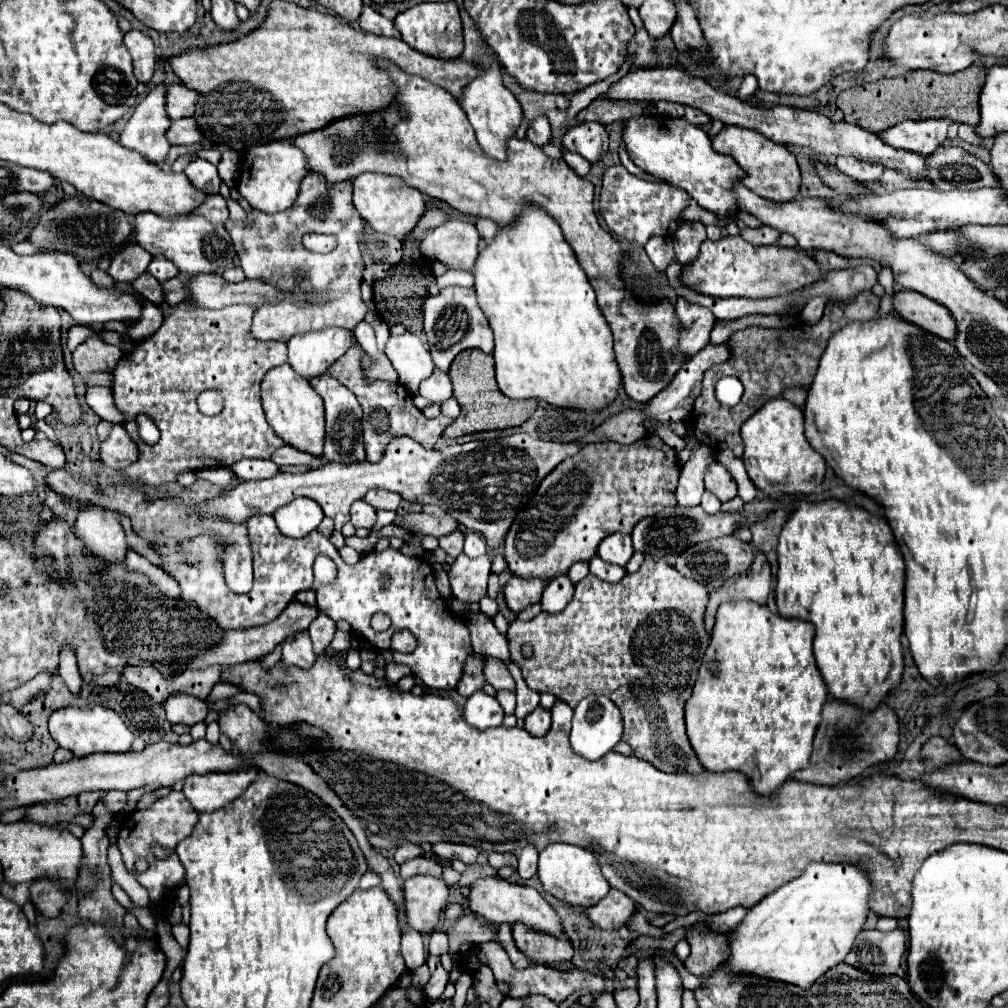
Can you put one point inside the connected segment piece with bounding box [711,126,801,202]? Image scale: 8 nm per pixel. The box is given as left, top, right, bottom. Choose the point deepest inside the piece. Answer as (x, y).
(770, 169)

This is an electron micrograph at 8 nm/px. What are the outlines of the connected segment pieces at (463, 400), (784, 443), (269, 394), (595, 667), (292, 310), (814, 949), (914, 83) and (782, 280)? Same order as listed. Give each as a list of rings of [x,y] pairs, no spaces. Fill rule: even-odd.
[[[465,350],[457,354],[449,368],[449,378],[453,382],[453,396],[461,406],[461,416],[445,428],[445,438],[459,438],[463,434],[473,434],[481,430],[513,428],[529,420],[531,414],[537,410],[537,400],[511,400],[497,388],[493,356],[481,350]]]
[[[777,396],[761,406],[741,428],[745,444],[743,462],[753,484],[767,496],[811,494],[825,476],[823,456],[809,444],[803,432],[803,410],[787,398]]]
[[[289,364],[271,368],[261,382],[261,404],[267,414],[269,426],[275,430],[279,438],[283,438],[289,446],[321,456],[323,454],[323,438],[325,438],[325,420],[323,420],[323,400],[313,390],[309,380],[297,374]]]
[[[647,560],[635,574],[627,574],[621,582],[609,584],[589,574],[575,584],[573,600],[559,614],[541,612],[533,620],[515,620],[507,630],[511,658],[521,666],[525,682],[535,692],[549,692],[565,700],[571,708],[587,694],[605,694],[623,716],[623,742],[633,750],[633,756],[653,764],[669,774],[703,774],[695,750],[685,732],[683,708],[691,698],[697,678],[699,660],[709,644],[709,634],[703,626],[707,606],[707,590],[697,580],[681,576],[667,562]],[[529,644],[533,656],[525,658],[521,648]]]
[[[309,172],[307,178],[301,182],[299,196],[295,204],[277,214],[255,212],[251,208],[245,220],[227,220],[225,228],[229,230],[245,276],[249,280],[261,280],[265,284],[273,284],[285,296],[293,294],[315,294],[325,298],[323,302],[309,302],[305,306],[293,302],[291,298],[277,300],[275,304],[267,302],[257,308],[251,324],[251,336],[257,340],[283,340],[287,342],[295,334],[305,334],[311,330],[327,328],[327,326],[341,326],[353,330],[367,312],[365,302],[361,300],[361,250],[359,250],[359,236],[363,234],[365,222],[357,216],[357,210],[351,202],[351,182],[341,184],[327,184],[325,176],[317,172]],[[307,232],[315,234],[333,234],[337,238],[337,246],[329,254],[313,254],[303,248],[301,238]],[[301,270],[303,280],[301,292],[293,292],[297,282],[293,280],[293,272]]]
[[[811,862],[795,880],[755,904],[733,930],[729,970],[809,988],[849,954],[857,934],[865,928],[871,890],[861,864]]]
[[[971,64],[963,72],[941,74],[935,70],[909,70],[895,78],[881,78],[849,88],[837,96],[837,106],[845,114],[845,122],[857,124],[869,132],[881,132],[901,120],[947,118],[969,126],[979,124],[979,92],[985,82],[985,66]]]
[[[723,236],[719,240],[705,240],[693,262],[685,264],[681,270],[681,284],[699,294],[713,298],[771,298],[785,296],[801,290],[823,276],[825,272],[813,262],[813,258],[797,248],[781,246],[751,246],[741,236]]]

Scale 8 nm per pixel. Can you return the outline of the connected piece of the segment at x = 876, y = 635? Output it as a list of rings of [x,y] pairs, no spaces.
[[[803,498],[783,524],[777,544],[777,560],[777,608],[785,618],[801,618],[815,626],[817,636],[813,640],[813,654],[829,694],[863,710],[873,710],[881,704],[881,698],[899,684],[903,674],[899,636],[903,632],[905,562],[887,520],[837,498],[813,504]]]

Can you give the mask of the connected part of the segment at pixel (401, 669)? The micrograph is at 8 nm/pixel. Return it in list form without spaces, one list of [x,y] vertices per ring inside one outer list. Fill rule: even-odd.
[[[389,662],[387,668],[385,668],[385,680],[391,682],[391,684],[397,684],[403,676],[409,676],[409,668],[405,666],[399,666],[395,662]]]

